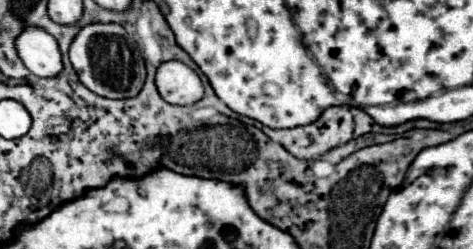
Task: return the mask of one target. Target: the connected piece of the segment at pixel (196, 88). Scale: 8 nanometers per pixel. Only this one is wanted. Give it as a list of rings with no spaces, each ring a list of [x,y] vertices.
[[[178,60],[162,62],[156,70],[156,88],[168,104],[190,106],[204,96],[200,76]]]

